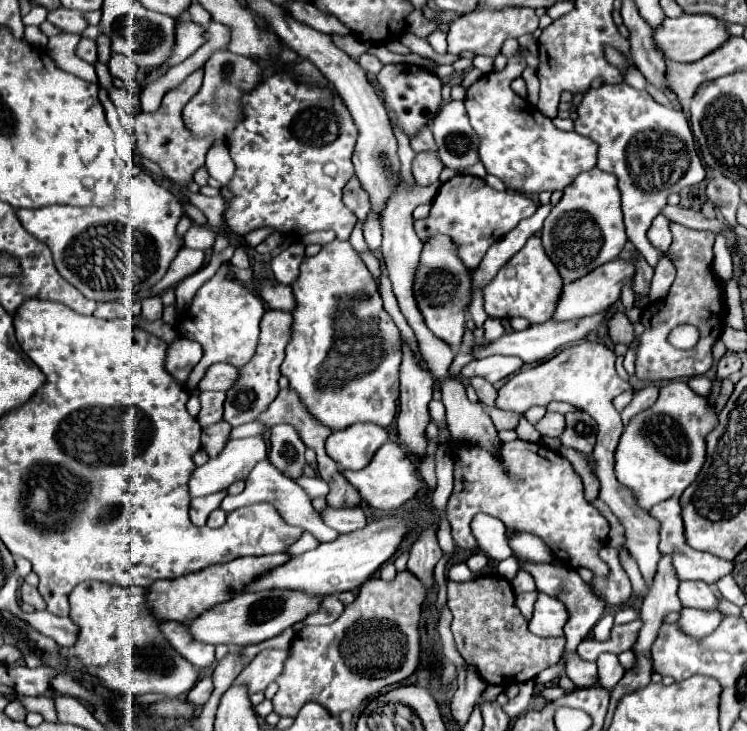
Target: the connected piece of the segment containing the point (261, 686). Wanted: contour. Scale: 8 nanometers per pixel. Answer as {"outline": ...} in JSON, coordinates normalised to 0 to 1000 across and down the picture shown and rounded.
{"outline":[[[352,889],[336,903],[331,914],[325,914],[317,933],[331,936],[336,949],[355,947],[357,938],[376,925],[384,900],[387,900],[387,889]]]}

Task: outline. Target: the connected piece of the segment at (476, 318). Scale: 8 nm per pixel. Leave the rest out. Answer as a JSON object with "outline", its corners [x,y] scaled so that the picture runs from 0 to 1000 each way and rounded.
{"outline":[[[639,397],[633,402],[633,413],[628,419],[628,430],[631,430],[631,435],[633,435],[633,440],[636,440],[639,449],[647,449],[647,440],[652,438],[652,430],[649,430],[644,413],[647,413],[647,405],[644,405],[644,397]]]}

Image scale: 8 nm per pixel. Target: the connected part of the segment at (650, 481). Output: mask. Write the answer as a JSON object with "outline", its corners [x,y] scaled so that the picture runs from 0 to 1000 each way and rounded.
{"outline":[[[912,520],[888,528],[880,550],[842,575],[823,616],[823,651],[829,662],[847,670],[855,695],[871,698],[901,676],[912,676],[930,657],[941,637],[944,596],[957,580],[960,566],[946,555],[944,542],[930,539]]]}

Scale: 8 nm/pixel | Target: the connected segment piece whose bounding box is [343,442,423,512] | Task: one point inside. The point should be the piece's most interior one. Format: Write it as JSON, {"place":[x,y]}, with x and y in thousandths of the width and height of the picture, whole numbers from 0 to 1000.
{"place":[523,655]}

